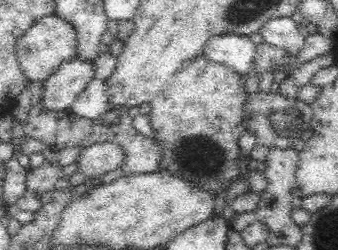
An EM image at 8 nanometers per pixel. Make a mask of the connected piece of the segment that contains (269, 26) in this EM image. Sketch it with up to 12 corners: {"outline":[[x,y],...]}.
{"outline":[[275,17],[261,37],[289,57],[305,44],[298,24]]}

